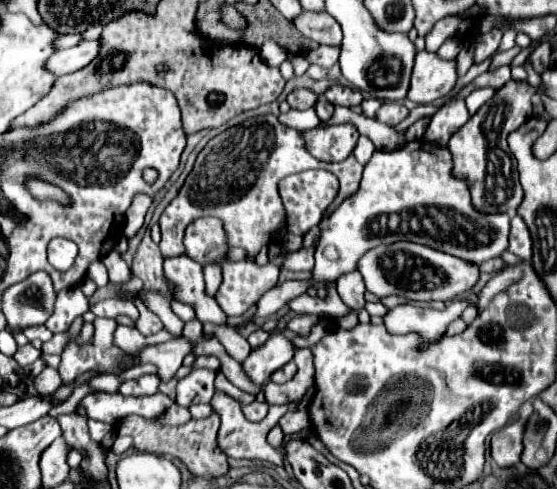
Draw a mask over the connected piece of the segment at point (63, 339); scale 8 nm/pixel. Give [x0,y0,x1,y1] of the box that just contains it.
[42,317,82,355]

